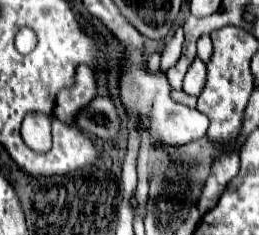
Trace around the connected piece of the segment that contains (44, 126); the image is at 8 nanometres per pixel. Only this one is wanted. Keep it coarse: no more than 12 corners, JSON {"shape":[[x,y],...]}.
{"shape":[[29,113],[21,137],[33,151],[51,149],[51,119]]}

